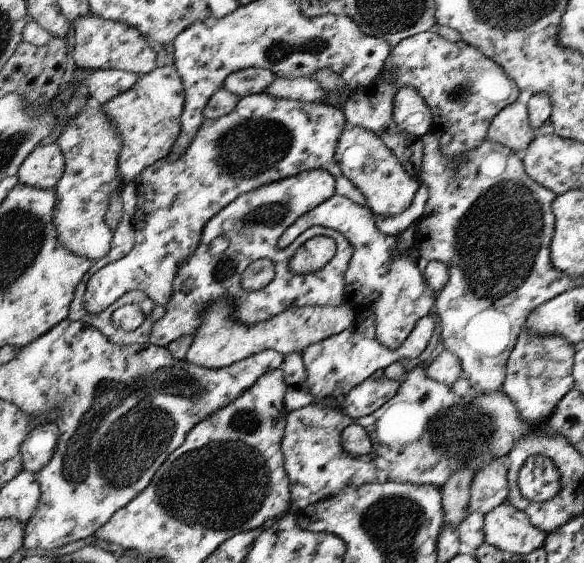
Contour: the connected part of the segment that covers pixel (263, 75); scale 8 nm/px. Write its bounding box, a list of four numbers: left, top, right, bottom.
[223,68,274,98]

